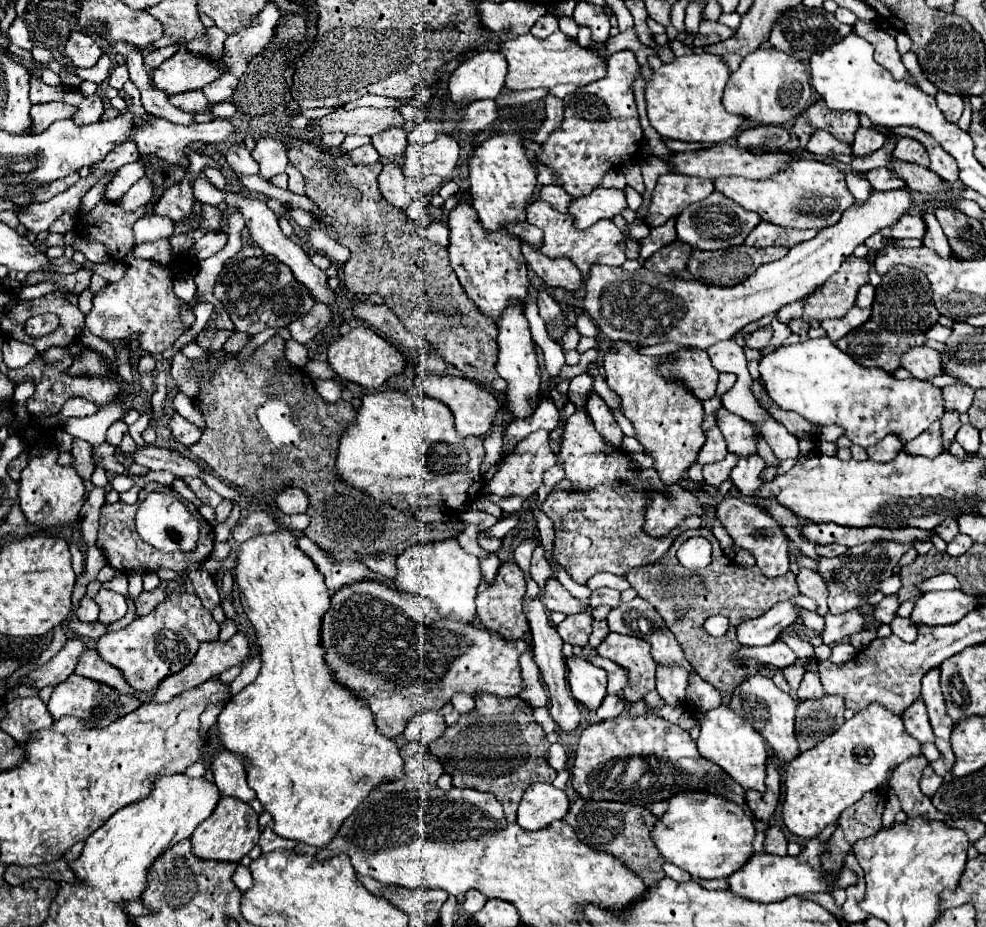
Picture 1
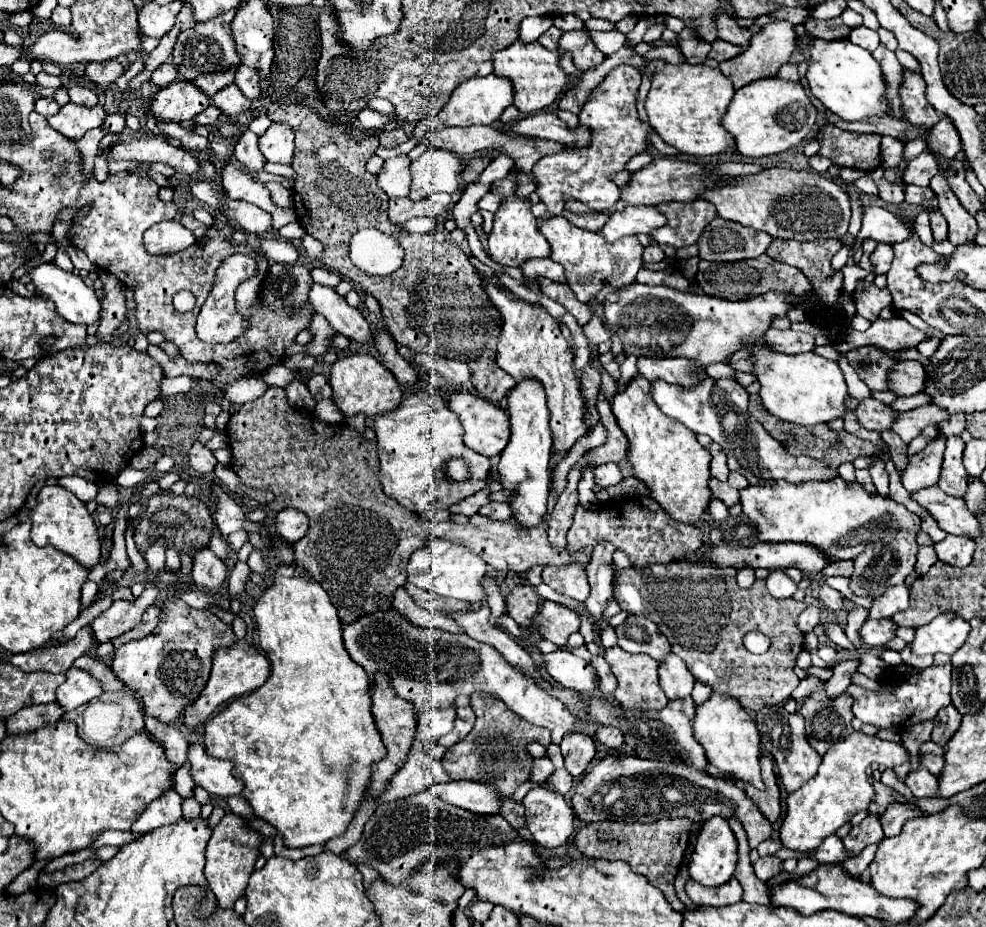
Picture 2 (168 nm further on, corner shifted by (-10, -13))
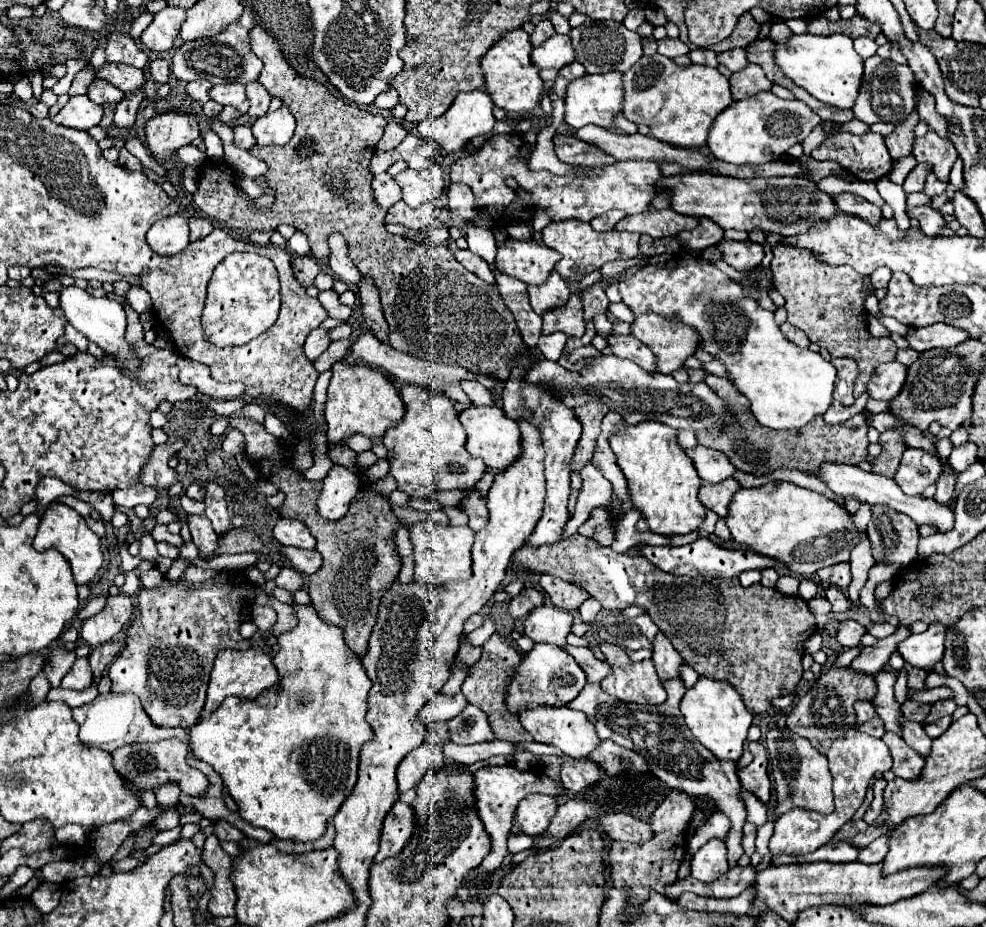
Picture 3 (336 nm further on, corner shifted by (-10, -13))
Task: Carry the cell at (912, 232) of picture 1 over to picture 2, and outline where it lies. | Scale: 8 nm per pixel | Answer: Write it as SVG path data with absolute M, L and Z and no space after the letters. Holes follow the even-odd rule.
M864 205L862 229L858 233L860 239L870 237L878 243L894 245L898 241L908 239L908 235L910 235L908 227L898 217L894 217L890 211L876 207L876 205Z

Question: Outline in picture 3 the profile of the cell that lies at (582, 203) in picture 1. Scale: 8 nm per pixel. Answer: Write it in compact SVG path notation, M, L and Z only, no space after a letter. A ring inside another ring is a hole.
M662 209L662 211L646 211L638 215L624 217L616 223L618 231L636 231L650 237L674 237L678 231L694 229L696 217L680 215L674 209Z

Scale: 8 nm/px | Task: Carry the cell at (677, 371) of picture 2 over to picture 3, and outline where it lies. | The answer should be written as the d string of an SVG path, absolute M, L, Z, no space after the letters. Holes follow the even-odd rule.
M610 335L608 337L608 345L612 347L614 355L616 357L624 357L624 359L630 359L630 361L636 361L642 369L654 373L656 371L656 357L654 353L640 341L636 341L632 335L628 337L616 337L616 335Z

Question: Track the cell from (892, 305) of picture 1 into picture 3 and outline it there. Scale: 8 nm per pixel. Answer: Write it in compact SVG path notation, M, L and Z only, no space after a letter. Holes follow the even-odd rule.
M840 357L840 359L832 359L832 365L838 369L838 379L836 379L836 391L842 399L842 395L850 395L854 381L858 377L858 365L856 359L852 357Z

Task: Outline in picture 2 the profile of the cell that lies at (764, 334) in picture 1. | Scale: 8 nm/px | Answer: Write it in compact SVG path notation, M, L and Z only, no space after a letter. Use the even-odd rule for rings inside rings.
M768 329L768 333L764 335L768 345L774 347L778 353L804 353L804 351L812 351L814 349L814 337L810 333L802 333L802 331L780 331L780 329Z

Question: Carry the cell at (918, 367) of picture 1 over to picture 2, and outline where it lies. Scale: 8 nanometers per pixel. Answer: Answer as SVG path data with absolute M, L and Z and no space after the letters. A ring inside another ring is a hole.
M898 361L898 365L892 365L888 371L888 389L896 397L920 393L924 389L924 383L926 371L920 361Z

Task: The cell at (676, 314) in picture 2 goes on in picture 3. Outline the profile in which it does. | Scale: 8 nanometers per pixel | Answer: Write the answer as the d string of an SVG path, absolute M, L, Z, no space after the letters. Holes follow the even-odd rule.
M642 313L634 317L632 327L632 337L636 337L638 341L642 341L648 349L652 349L652 353L658 359L660 365L660 373L672 373L676 369L680 369L688 357L692 357L700 347L702 347L702 337L694 327L684 325L678 317L662 317L656 313Z

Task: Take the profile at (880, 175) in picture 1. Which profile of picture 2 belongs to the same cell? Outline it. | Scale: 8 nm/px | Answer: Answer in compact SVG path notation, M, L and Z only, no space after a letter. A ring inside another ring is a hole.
M906 185L906 203L920 205L924 201L930 201L934 197L934 191L930 187L916 187L916 185Z

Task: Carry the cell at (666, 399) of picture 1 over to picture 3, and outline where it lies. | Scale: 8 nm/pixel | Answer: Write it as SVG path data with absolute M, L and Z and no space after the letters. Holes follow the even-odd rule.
M656 421L628 425L624 431L608 437L624 477L628 479L634 509L638 509L650 525L652 533L684 535L700 529L706 519L706 507L698 499L702 479L698 477L692 459L678 443L678 429Z

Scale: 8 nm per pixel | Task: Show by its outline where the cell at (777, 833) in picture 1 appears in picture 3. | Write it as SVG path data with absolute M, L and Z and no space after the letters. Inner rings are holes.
M748 865L748 867L734 867L728 869L728 873L724 873L724 877L712 881L712 883L704 883L698 881L694 877L686 877L682 881L676 881L674 885L670 885L666 889L666 895L670 899L678 899L682 893L692 891L696 895L702 897L714 897L714 899L730 899L730 897L738 897L748 885L752 885L756 881L756 873L758 869Z

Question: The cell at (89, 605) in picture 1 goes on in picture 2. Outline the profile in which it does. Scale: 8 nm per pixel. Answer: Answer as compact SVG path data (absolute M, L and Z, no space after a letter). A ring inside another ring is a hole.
M82 627L74 639L64 645L48 645L44 649L32 649L32 653L18 653L10 657L10 663L22 671L48 671L48 673L66 673L72 663L88 653L92 647L92 627Z

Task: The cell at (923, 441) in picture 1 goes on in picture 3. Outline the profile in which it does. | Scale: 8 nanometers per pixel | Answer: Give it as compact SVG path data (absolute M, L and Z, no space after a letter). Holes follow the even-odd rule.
M906 449L900 467L894 475L896 483L908 495L920 495L926 487L934 485L940 475L940 459L924 449Z

